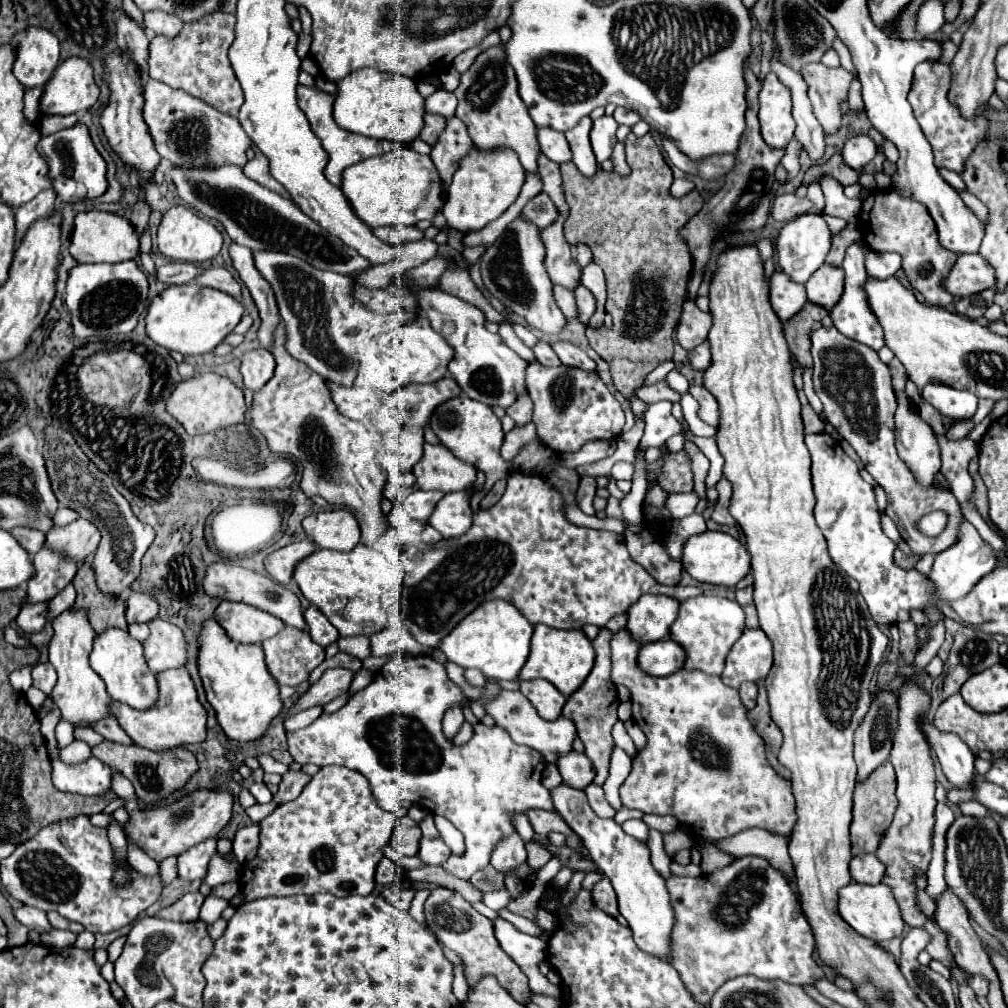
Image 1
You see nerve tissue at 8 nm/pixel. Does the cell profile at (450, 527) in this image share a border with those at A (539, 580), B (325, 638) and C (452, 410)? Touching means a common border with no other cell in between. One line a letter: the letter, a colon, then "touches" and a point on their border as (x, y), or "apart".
A: touches (464, 532)
B: apart
C: touches (470, 503)

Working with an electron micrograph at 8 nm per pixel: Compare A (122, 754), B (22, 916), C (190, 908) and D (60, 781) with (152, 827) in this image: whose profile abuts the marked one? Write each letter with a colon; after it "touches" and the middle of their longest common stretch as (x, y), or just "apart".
A: touches (128, 781)
B: apart
C: apart
D: touches (111, 781)

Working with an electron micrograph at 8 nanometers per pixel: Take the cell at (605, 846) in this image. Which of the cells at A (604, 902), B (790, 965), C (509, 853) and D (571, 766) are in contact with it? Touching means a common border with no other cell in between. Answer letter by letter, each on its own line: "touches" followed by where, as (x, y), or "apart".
A: touches (615, 892)
B: touches (674, 924)
C: apart
D: touches (572, 787)

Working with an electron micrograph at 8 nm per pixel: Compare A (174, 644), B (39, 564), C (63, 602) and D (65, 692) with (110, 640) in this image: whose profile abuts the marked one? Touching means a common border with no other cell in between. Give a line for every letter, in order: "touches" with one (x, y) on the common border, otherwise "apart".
A: touches (146, 660)
B: apart
C: apart
D: touches (95, 671)

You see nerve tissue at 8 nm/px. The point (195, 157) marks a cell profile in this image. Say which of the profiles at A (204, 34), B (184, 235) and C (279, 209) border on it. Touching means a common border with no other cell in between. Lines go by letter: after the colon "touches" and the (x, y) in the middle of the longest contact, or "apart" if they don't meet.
A: touches (191, 95)
B: apart
C: touches (204, 166)

